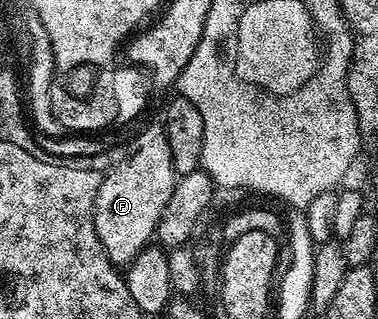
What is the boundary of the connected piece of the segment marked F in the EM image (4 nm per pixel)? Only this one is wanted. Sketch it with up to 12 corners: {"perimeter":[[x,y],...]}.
{"perimeter":[[160,124],[102,176],[95,235],[118,267],[154,240],[178,176]]}

